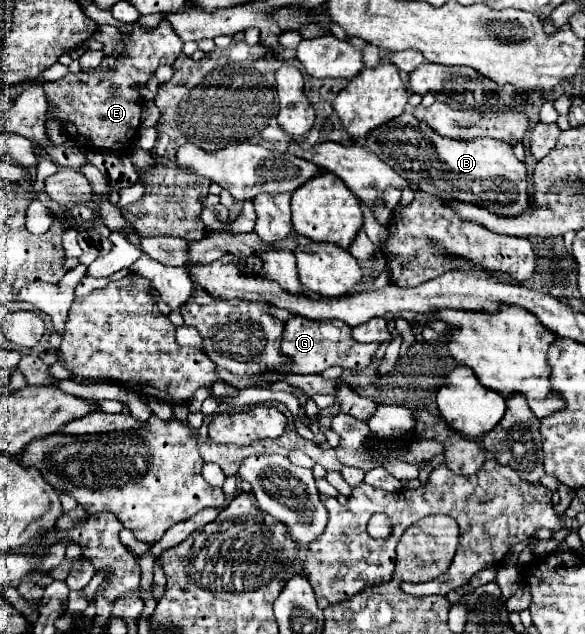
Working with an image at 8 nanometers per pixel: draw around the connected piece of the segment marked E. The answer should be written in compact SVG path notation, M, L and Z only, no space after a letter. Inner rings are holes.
M134 23L134 31L130 33L130 39L122 37L122 41L126 45L128 57L104 57L104 61L98 69L68 73L64 79L60 79L56 83L44 83L48 101L56 107L54 113L62 119L70 139L78 145L106 149L106 151L130 151L134 147L134 139L140 129L140 113L142 113L142 103L144 103L144 99L134 89L134 85L146 83L158 65L162 65L162 63L172 65L182 51L180 37L176 37L176 33L172 33L172 29L168 29L168 25L160 25L160 29L146 31Z

